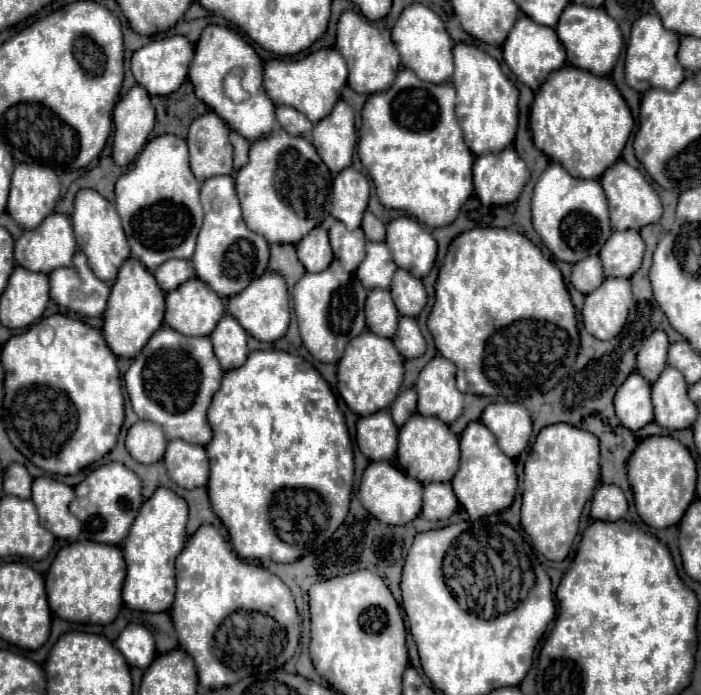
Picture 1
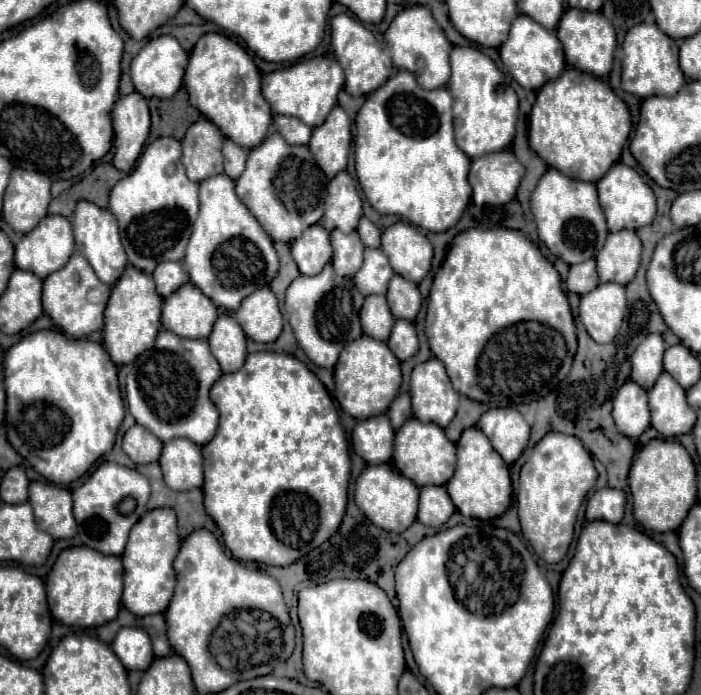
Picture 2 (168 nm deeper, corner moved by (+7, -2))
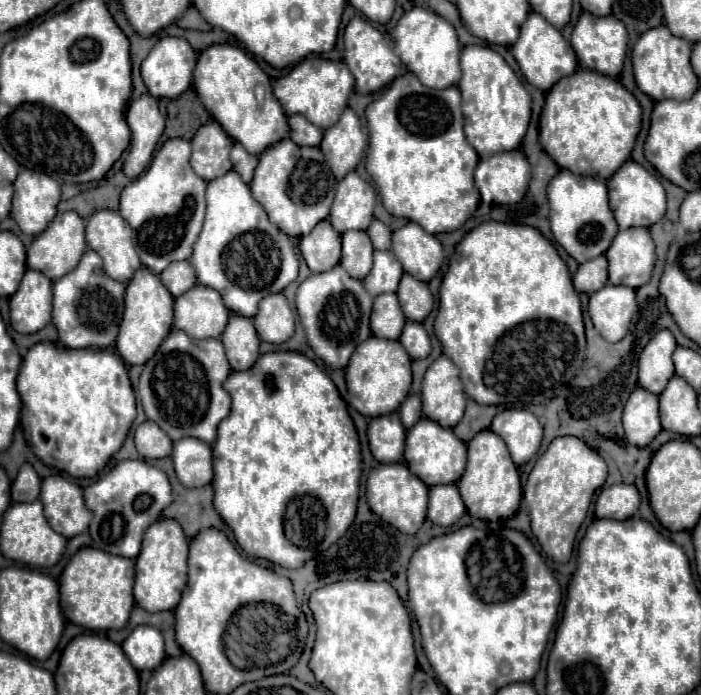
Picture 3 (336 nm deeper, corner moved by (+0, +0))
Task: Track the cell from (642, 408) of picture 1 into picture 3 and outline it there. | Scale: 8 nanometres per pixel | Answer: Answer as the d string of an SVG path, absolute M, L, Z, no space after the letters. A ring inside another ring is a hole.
M638 386L626 402L622 422L628 442L638 448L646 448L662 430L658 416L658 396Z

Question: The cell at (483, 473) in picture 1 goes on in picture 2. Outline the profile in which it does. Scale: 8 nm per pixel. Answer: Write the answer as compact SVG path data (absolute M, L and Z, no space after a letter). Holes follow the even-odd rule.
M467 428L467 432L463 432L463 436L457 440L457 470L445 488L463 516L479 520L501 516L513 501L509 467L491 448L491 442L487 436L483 436L483 432L479 432L479 428Z

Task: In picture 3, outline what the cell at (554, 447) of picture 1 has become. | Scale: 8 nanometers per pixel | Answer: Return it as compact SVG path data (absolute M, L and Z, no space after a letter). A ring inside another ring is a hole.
M554 438L548 450L538 458L524 486L524 500L530 508L532 532L544 554L556 562L568 562L574 548L576 532L588 512L594 492L606 482L606 462L596 450L580 438Z

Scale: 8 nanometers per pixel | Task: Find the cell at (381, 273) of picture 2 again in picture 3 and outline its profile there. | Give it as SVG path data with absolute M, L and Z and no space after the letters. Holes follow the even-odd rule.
M390 250L374 252L374 266L370 274L364 278L364 286L372 296L378 296L384 292L396 292L402 274L404 270Z

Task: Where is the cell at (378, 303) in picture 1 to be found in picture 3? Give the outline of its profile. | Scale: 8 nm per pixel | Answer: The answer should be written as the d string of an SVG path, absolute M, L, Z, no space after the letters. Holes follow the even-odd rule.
M380 294L378 298L374 298L374 308L370 316L370 328L374 336L398 340L404 322L406 318L398 306L396 294Z

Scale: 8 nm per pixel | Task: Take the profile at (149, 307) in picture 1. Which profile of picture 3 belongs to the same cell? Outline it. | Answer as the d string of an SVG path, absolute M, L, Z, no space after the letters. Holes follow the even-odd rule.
M148 268L136 270L134 278L126 288L126 308L116 340L116 350L126 364L130 366L146 364L156 354L158 346L172 328L172 316L174 316L172 306L174 306L174 296L166 290L166 286L162 286L158 274L150 272Z

